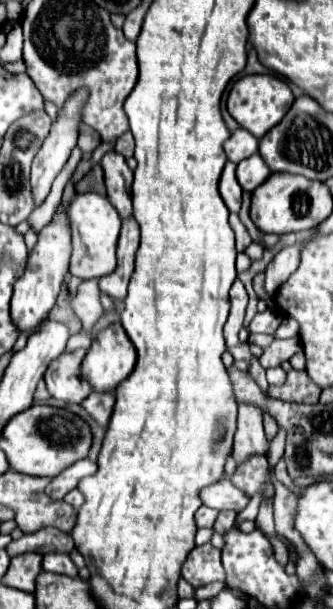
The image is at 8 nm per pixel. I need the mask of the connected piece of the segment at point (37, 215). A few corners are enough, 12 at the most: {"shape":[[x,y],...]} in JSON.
{"shape":[[76,146],[42,207],[29,216],[31,231],[44,228],[61,202],[64,188],[83,153]]}

